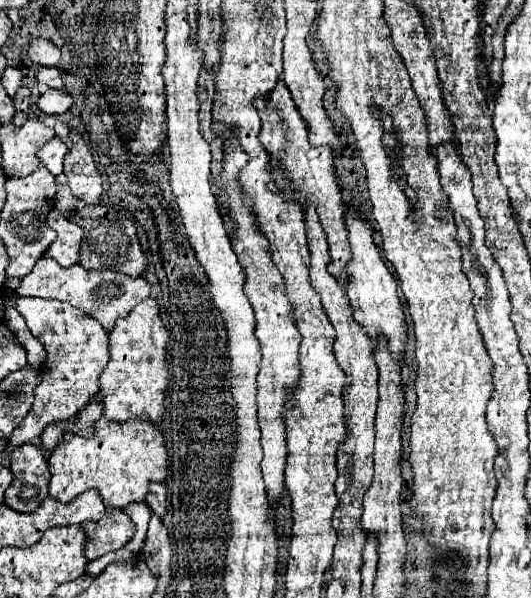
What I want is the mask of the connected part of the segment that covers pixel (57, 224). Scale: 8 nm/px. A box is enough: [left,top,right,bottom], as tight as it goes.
[46,210,82,268]

